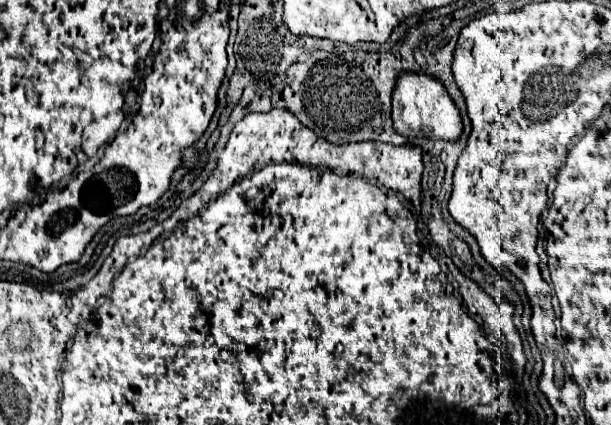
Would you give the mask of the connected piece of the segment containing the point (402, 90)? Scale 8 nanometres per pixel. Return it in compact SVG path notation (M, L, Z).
M400 72L392 92L392 120L396 132L402 136L434 136L444 140L458 140L462 132L458 106L450 98L444 84L434 80L430 74Z

